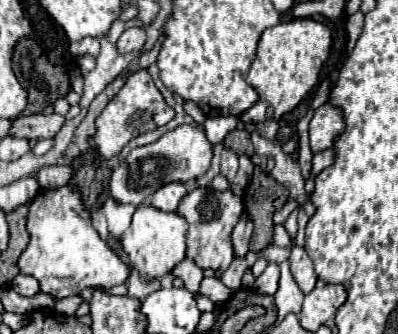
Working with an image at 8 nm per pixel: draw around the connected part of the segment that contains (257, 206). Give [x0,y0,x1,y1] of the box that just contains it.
[243,167,287,251]

